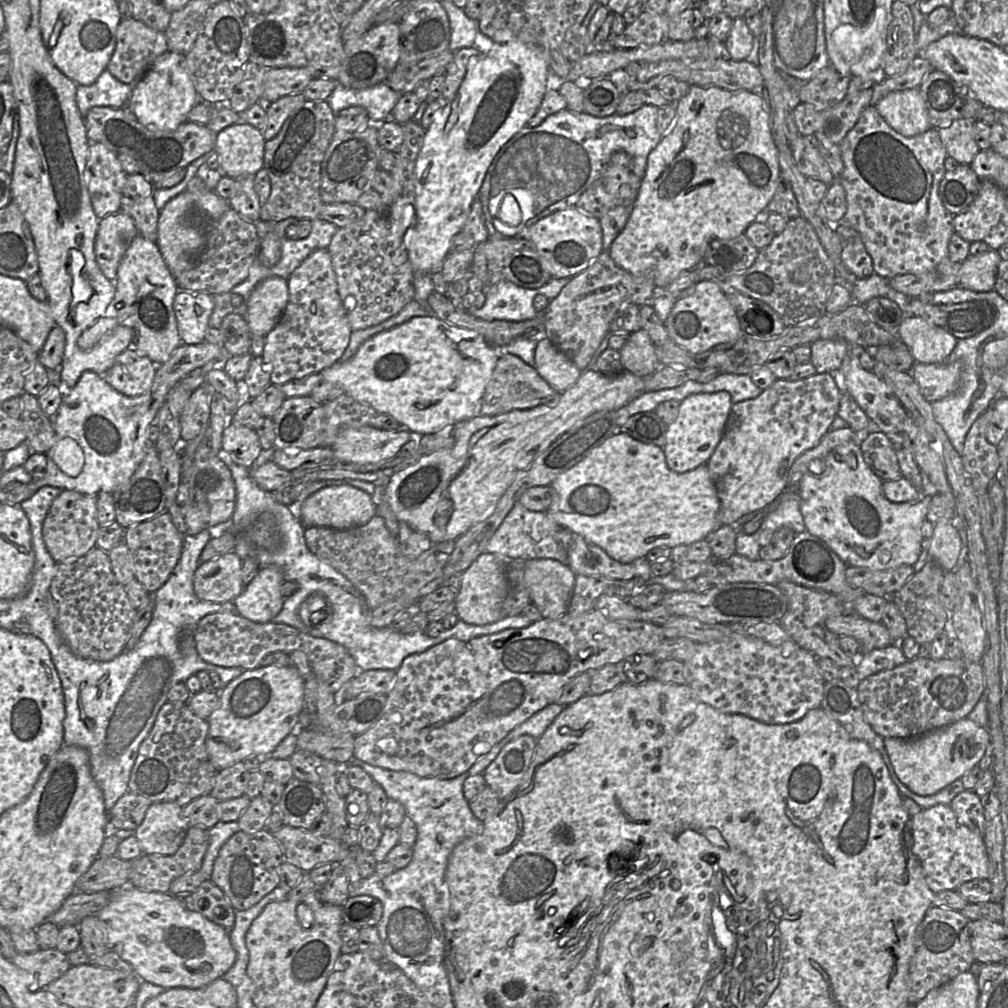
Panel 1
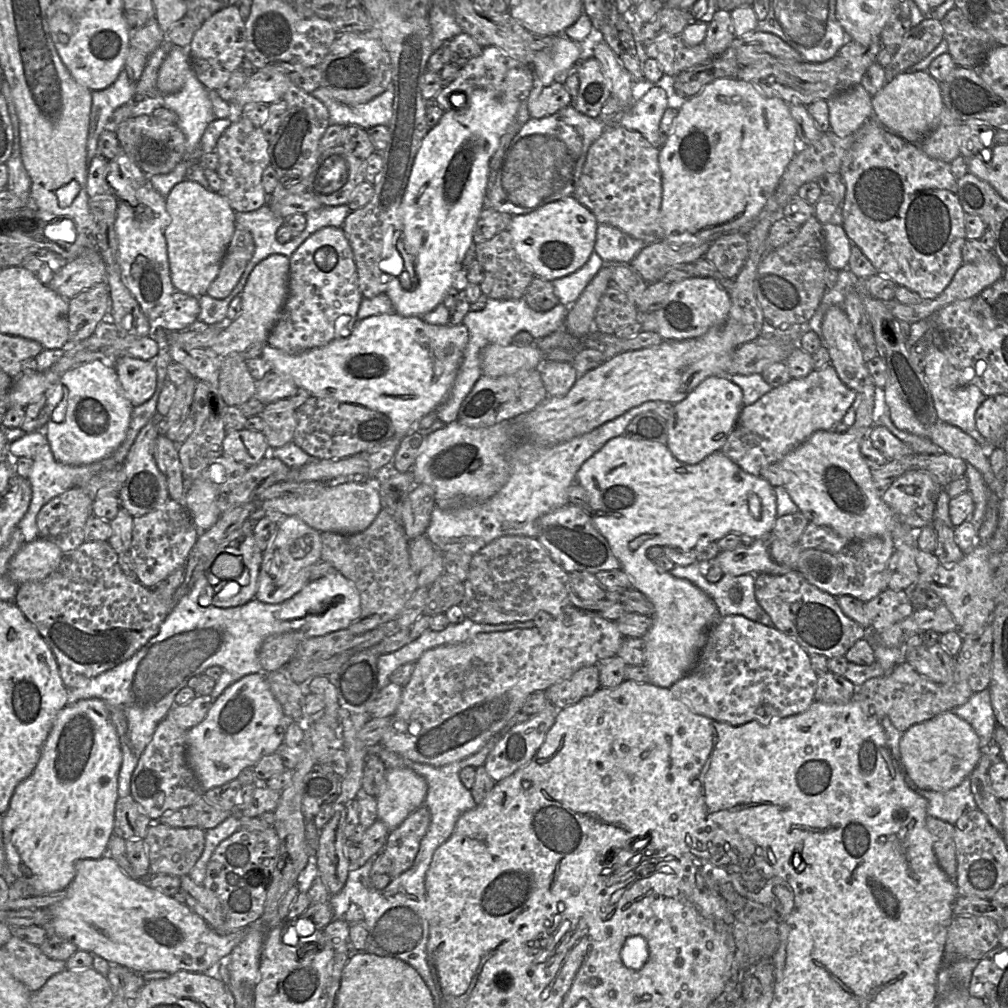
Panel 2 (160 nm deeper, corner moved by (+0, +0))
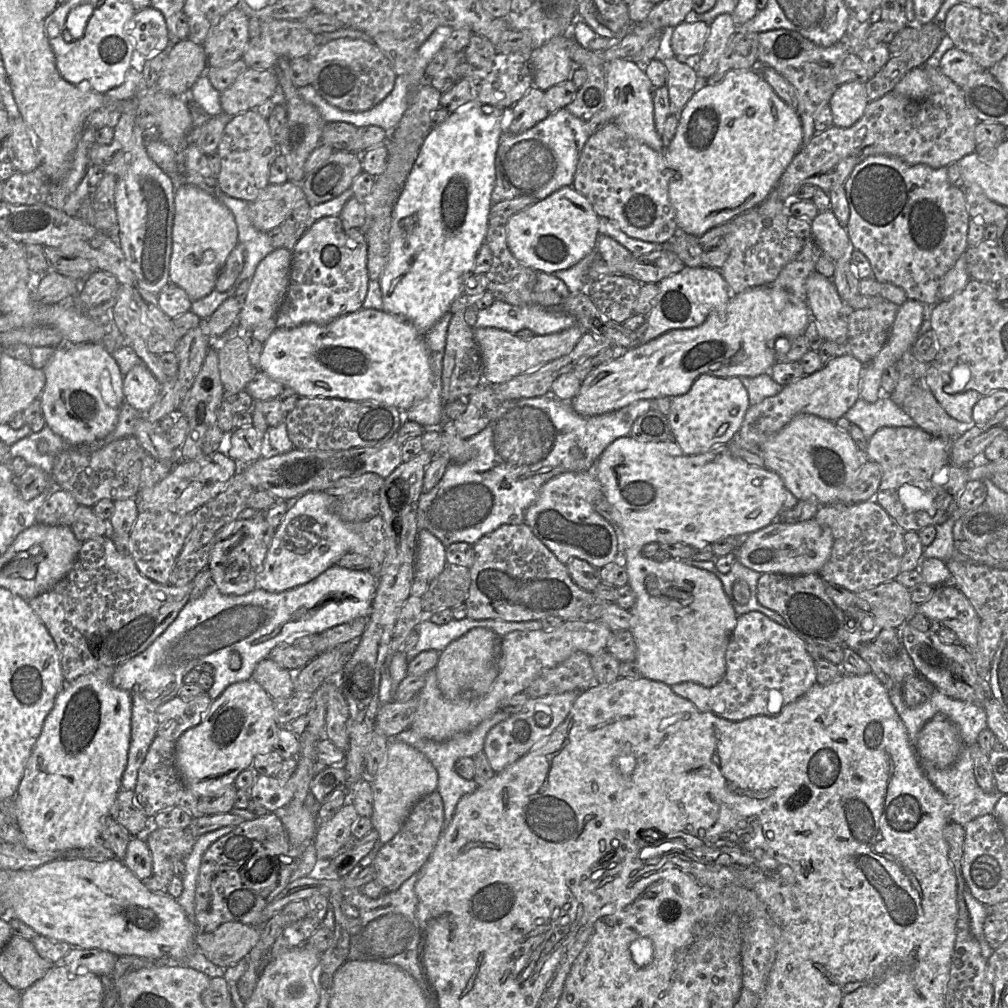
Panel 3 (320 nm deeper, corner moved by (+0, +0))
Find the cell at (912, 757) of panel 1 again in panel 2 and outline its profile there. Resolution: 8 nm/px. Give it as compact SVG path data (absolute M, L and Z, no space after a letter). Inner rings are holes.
M954 711L909 727L901 734L899 751L903 771L913 783L920 789L938 792L946 792L969 777L982 754L976 732Z

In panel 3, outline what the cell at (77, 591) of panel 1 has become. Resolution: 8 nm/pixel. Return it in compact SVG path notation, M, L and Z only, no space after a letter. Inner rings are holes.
M104 535L95 537L82 542L78 556L69 573L60 580L52 589L29 599L29 605L44 623L52 636L57 649L60 653L60 662L63 671L63 676L66 683L73 682L78 677L89 674L102 666L119 666L130 658L144 651L158 636L160 636L166 628L176 619L180 610L190 599L191 583L184 586L173 586L170 584L159 584L140 573L135 565L131 555L121 555L114 544L111 537Z

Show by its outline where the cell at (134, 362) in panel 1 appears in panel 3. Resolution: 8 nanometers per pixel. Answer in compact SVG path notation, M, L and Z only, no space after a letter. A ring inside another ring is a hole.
M145 364L132 367L123 377L124 400L140 412L147 413L161 391L160 384Z

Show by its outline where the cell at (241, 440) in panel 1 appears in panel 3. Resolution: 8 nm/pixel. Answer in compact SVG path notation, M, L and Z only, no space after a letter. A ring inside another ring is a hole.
M244 426L230 433L225 432L224 442L218 451L228 455L237 464L244 465L261 457L262 442L262 433L254 426Z

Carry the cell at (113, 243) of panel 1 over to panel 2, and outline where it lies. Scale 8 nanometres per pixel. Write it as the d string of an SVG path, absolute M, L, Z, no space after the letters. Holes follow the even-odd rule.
M95 247L63 264L54 272L48 286L63 298L70 299L103 282L106 282L105 264Z

